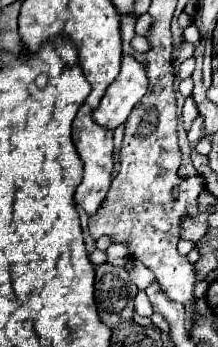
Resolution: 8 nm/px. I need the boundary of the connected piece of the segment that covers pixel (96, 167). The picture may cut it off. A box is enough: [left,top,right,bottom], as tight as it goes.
[72,105,112,215]

